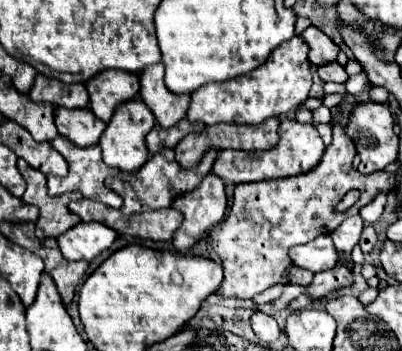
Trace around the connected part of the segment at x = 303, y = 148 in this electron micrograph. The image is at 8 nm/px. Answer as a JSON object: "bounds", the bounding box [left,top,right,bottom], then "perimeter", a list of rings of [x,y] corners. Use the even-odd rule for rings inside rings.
{"bounds":[212,119,324,185],"perimeter":[[[286,119],[280,123],[280,141],[276,143],[274,149],[268,151],[240,151],[240,149],[222,149],[216,157],[216,163],[212,171],[238,185],[238,183],[252,183],[252,181],[264,181],[264,179],[282,179],[282,177],[292,177],[300,173],[308,173],[318,161],[322,159],[324,153],[324,143],[314,129],[314,125],[308,123],[298,123],[292,119]]]}

